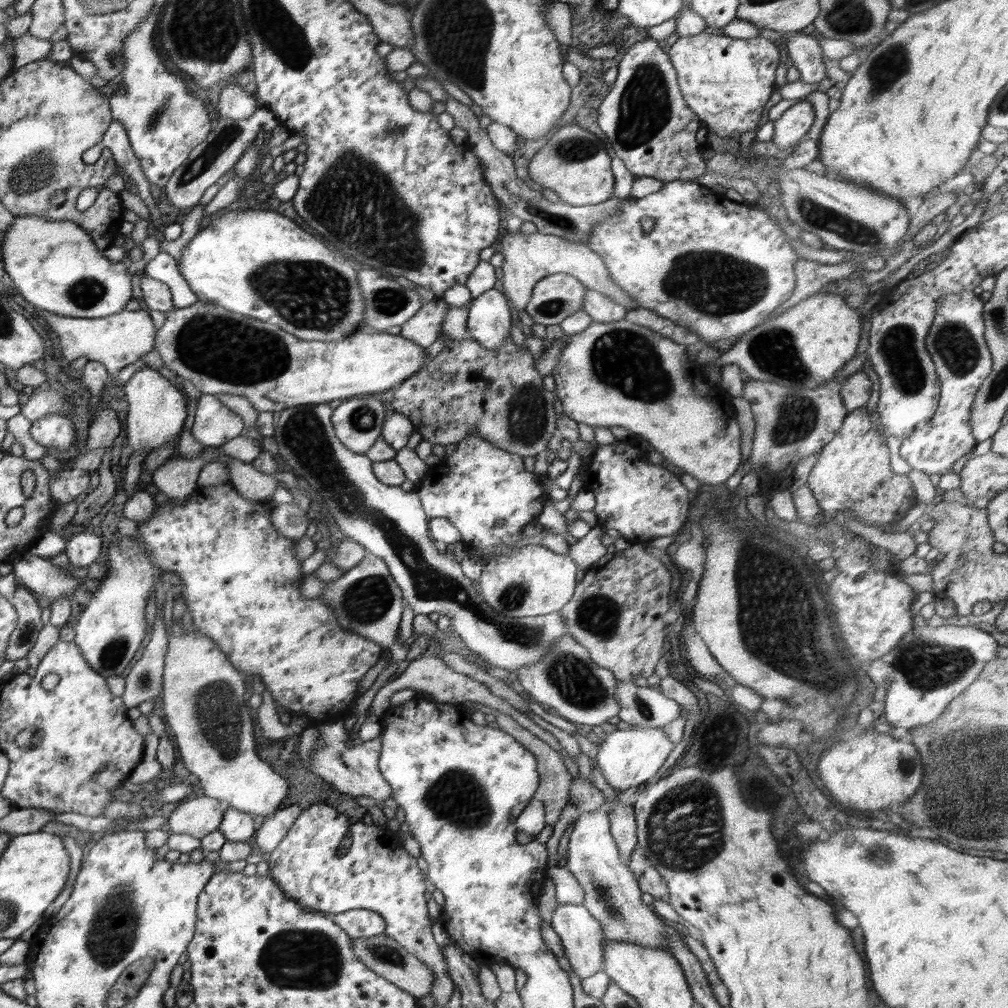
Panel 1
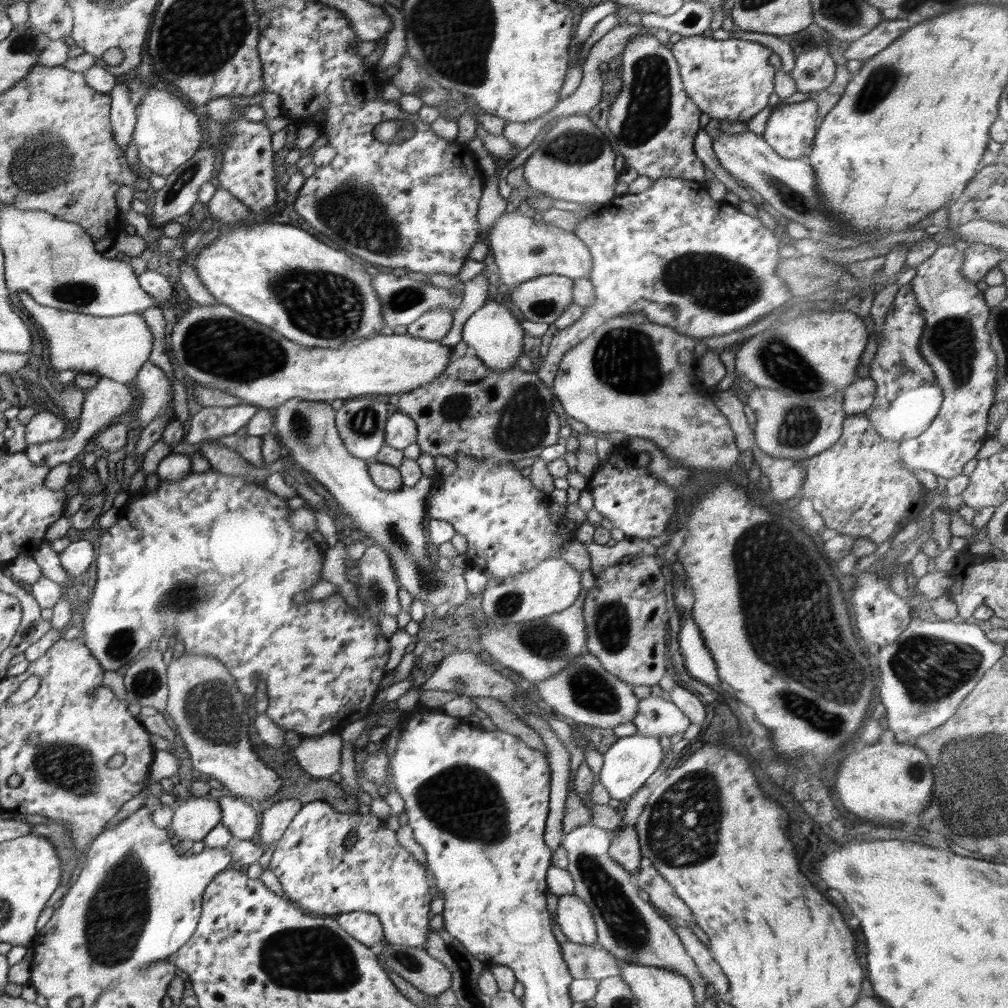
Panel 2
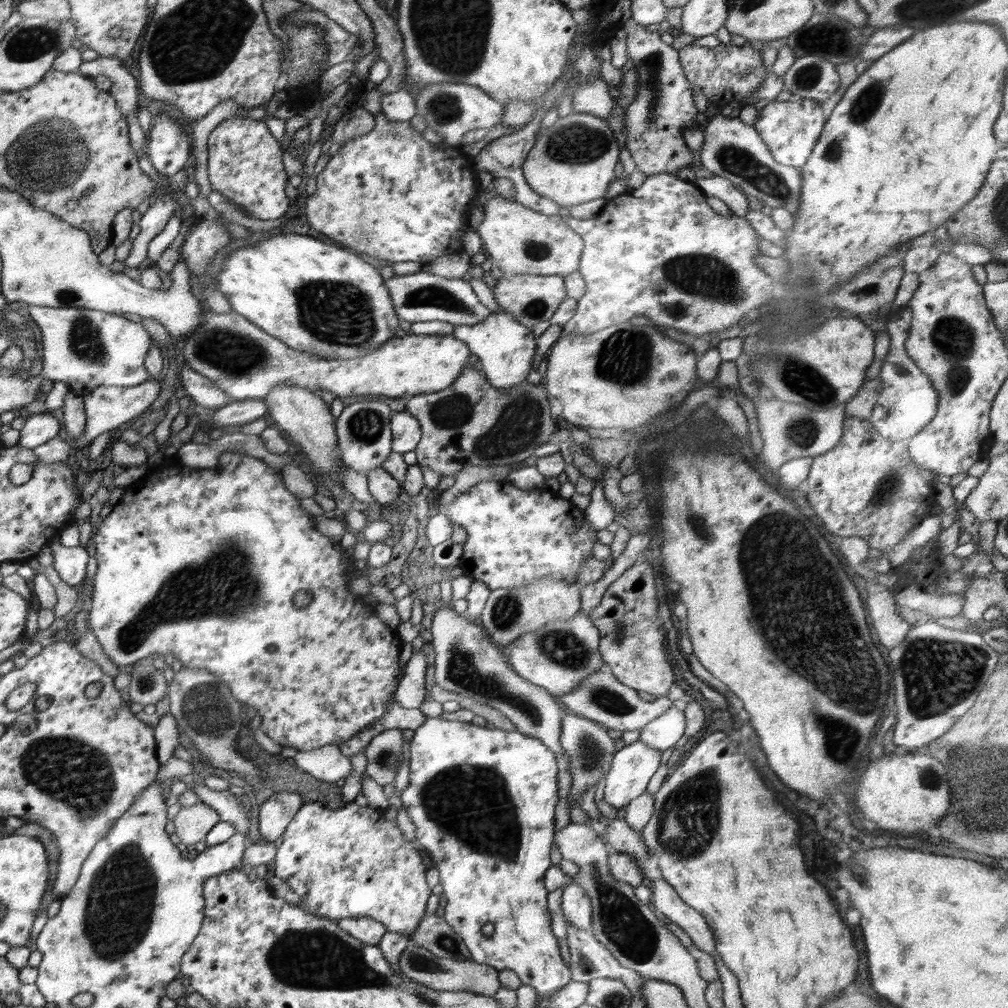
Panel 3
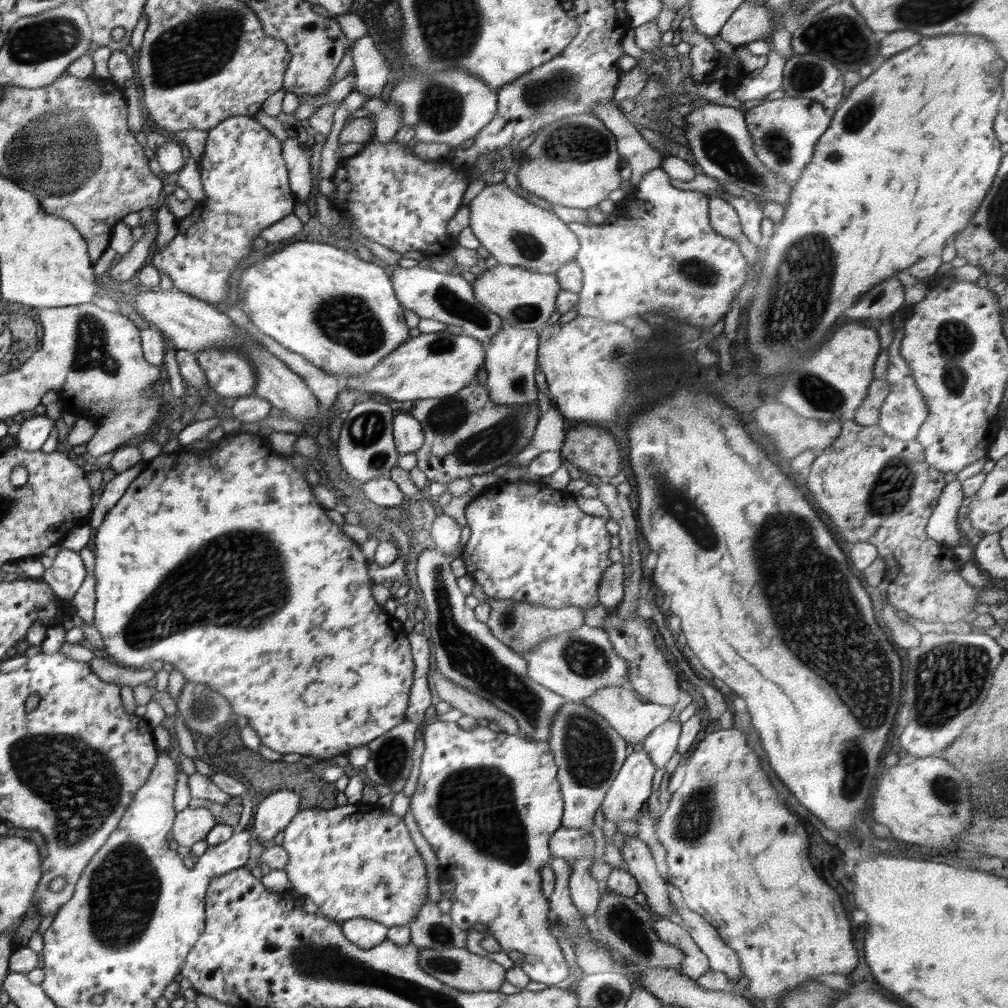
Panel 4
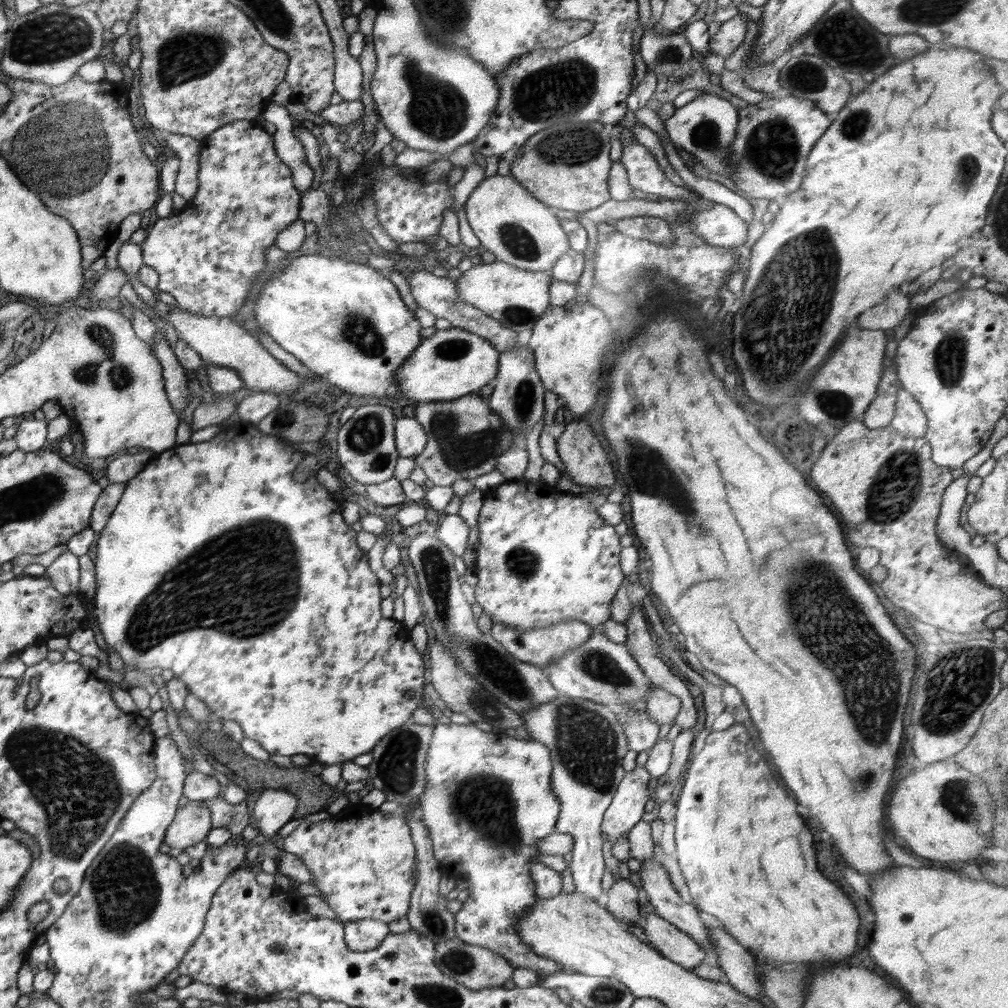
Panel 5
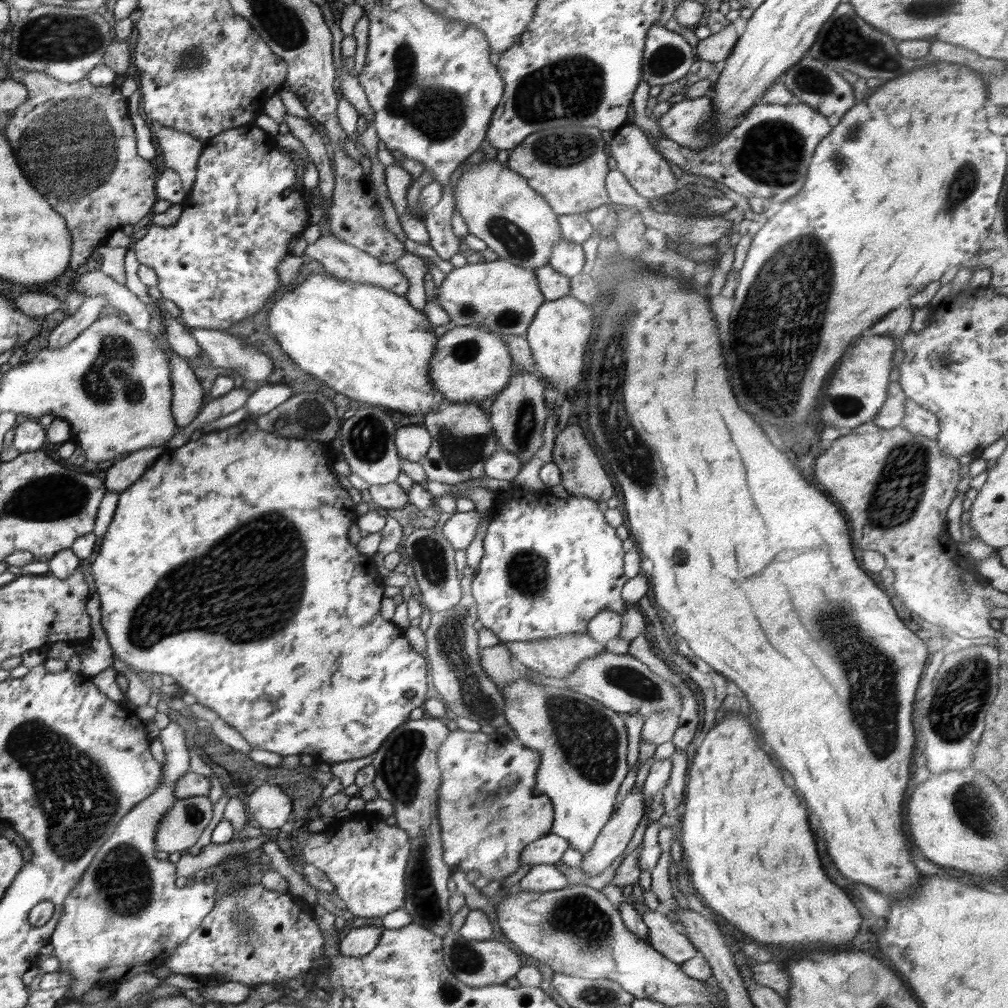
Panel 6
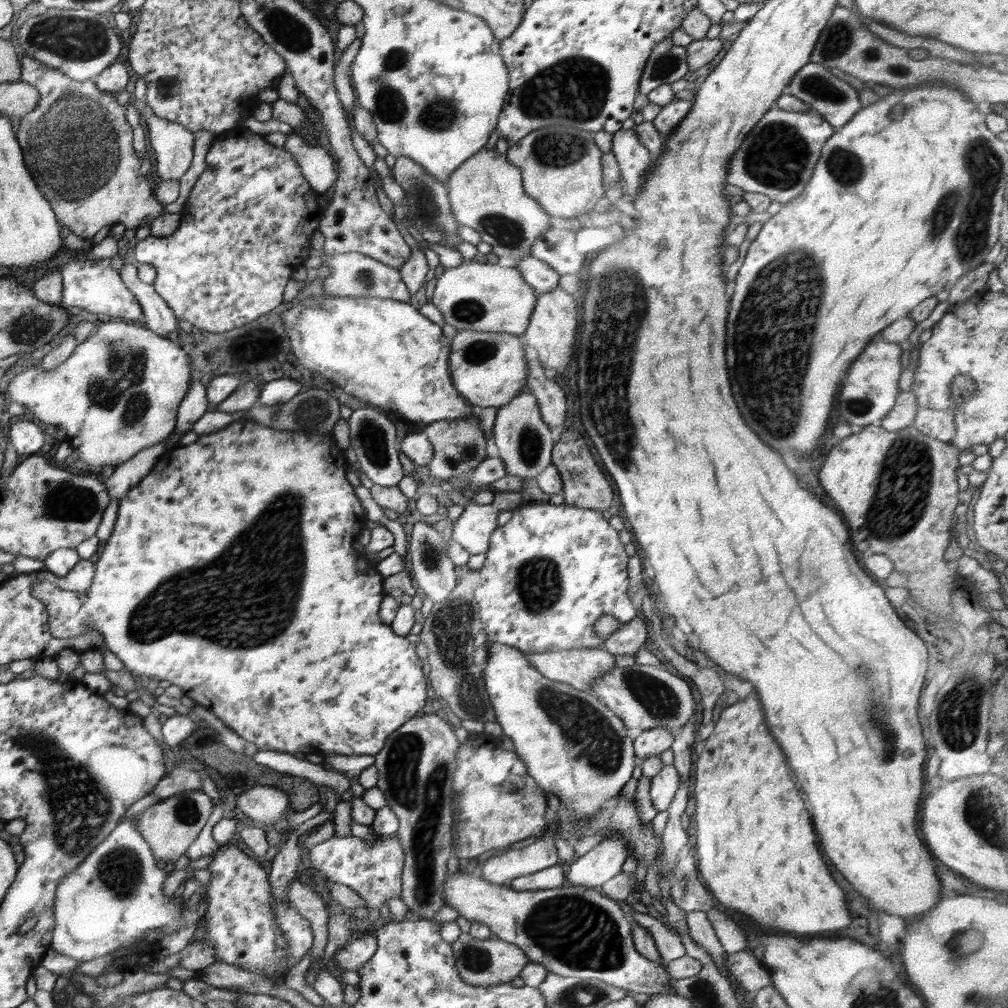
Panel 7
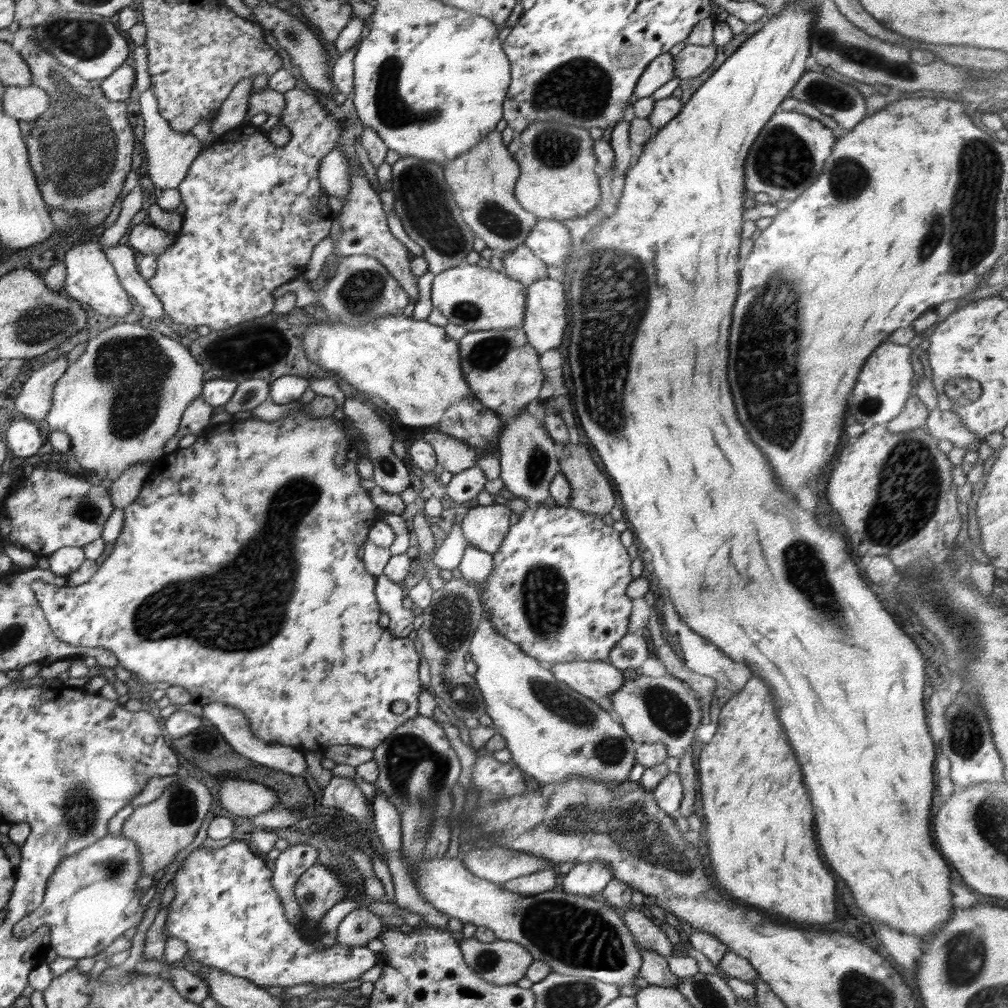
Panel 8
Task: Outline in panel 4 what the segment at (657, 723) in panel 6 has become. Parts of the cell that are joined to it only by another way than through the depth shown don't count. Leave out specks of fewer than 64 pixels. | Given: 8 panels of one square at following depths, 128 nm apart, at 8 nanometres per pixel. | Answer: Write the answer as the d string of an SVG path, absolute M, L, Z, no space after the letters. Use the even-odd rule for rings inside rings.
M621 602L615 608L607 609L610 615L602 629L608 633L613 651L616 651L616 654L628 663L630 688L642 694L650 703L674 707L680 697L680 676L678 676L680 670L674 670L665 660L659 637L655 631L648 629L650 623L648 618L638 617L637 608L635 608L635 614L631 618L620 618L617 614L617 608L620 607L620 604Z

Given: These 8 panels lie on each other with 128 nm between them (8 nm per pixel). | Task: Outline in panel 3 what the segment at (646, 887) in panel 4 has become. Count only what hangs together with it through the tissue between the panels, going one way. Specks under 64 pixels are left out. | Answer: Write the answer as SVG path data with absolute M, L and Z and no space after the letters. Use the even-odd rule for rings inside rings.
M616 817L612 822L607 820L606 836L607 844L611 850L627 852L638 865L643 864L648 853L648 848L642 838L628 826L624 819Z

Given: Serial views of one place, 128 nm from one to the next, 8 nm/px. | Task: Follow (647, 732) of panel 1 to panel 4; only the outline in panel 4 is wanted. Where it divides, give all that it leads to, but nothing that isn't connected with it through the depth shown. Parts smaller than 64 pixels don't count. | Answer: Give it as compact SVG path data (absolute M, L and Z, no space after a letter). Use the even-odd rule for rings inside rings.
M646 751L628 755L602 801L605 819L614 823L634 819L651 794L656 770Z

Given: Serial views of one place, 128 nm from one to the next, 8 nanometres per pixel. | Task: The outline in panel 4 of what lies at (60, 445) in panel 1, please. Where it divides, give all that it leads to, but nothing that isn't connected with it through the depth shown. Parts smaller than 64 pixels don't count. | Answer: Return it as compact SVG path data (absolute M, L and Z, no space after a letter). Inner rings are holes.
M35 415L26 420L16 434L16 446L26 449L27 452L41 451L46 438L51 438L56 433L56 422L46 415Z

